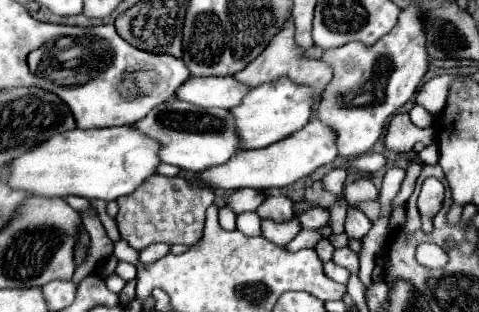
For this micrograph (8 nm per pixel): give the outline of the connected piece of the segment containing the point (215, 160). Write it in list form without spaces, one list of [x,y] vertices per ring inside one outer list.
[[[170,98],[168,102],[160,104],[150,112],[146,118],[132,124],[140,132],[146,132],[152,140],[158,140],[162,148],[158,150],[158,156],[166,164],[174,164],[182,170],[200,172],[210,166],[224,164],[232,154],[240,152],[238,138],[234,134],[234,118],[228,110],[222,108],[200,108],[188,102],[182,102],[178,98]]]

